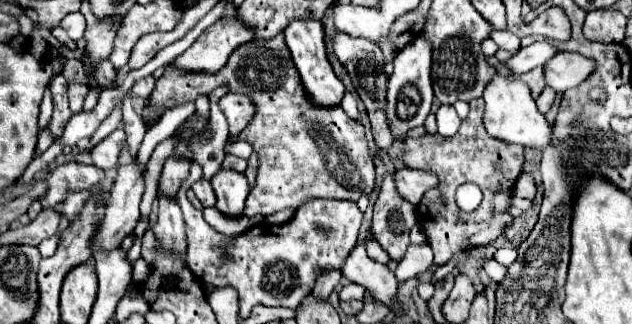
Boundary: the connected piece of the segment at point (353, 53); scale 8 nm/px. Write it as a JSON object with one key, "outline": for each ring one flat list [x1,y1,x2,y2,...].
{"outline":[[337,33,335,39,333,39,333,49,335,49,335,55,337,59,347,67,349,75,351,75,351,81,359,93,359,97,363,99,365,107,367,107,367,113,369,113,369,121,371,121,371,129,373,129,373,137,375,137,375,143,379,145,379,149,387,151,391,145,393,145,393,137,389,133,389,127,385,123,385,91,387,91,387,73,383,69,385,65,385,59,381,55,381,49,367,41,367,39,355,39,355,37,349,37,345,33]]}

